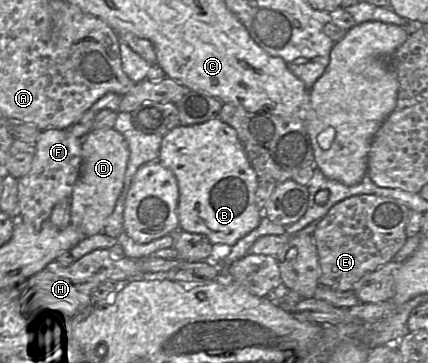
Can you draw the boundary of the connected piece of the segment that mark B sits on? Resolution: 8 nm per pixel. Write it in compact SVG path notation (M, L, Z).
M219 118L189 126L178 125L163 136L158 161L174 174L179 192L177 215L182 231L201 234L215 245L233 246L260 224L262 211L255 203L258 176L237 132Z

